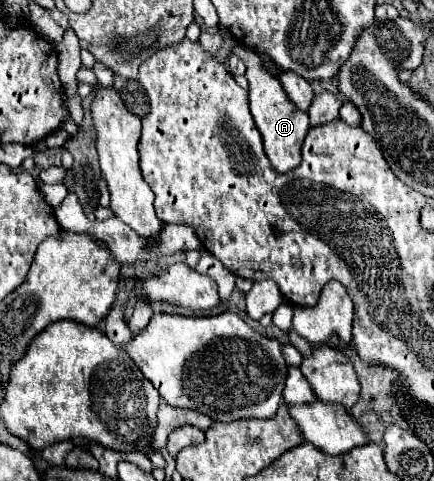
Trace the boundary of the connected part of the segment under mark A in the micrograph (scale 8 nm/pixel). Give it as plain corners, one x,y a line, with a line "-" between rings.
237,45
233,53
239,55
247,65
245,77
249,81
249,107
251,107
251,115
263,135
265,153
271,159
271,165
275,171
287,173
301,163
301,145
311,127
309,117
305,111
295,107
295,103
287,97
285,89
281,87
281,81
263,67
261,59
251,49

